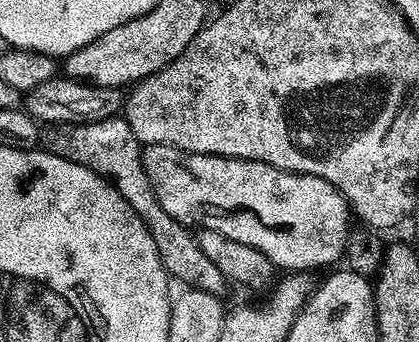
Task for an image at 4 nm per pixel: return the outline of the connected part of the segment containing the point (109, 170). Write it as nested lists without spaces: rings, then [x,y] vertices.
[[[125,116],[109,117],[96,123],[56,123],[47,124],[40,133],[40,145],[43,150],[60,159],[68,159],[68,163],[80,163],[80,167],[88,167],[96,175],[105,177],[114,184],[116,191],[128,199],[128,203],[144,219],[150,233],[168,235],[168,243],[182,241],[182,249],[168,249],[170,253],[178,251],[178,273],[192,273],[195,270],[213,268],[212,259],[204,255],[198,245],[197,236],[187,226],[181,225],[164,207],[160,207],[160,199],[152,191],[152,183],[148,183],[148,171],[142,158],[143,144],[132,133],[132,127],[126,122]]]

